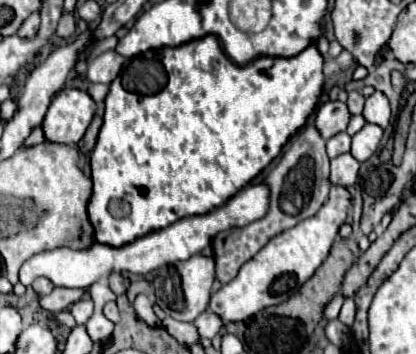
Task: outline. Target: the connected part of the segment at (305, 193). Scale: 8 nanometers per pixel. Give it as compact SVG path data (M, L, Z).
M308 124L296 134L296 138L292 138L280 160L264 174L264 182L270 190L270 204L266 216L262 220L256 220L254 224L218 232L212 238L216 278L222 284L228 284L238 274L240 266L246 260L250 260L254 254L258 254L258 250L264 248L276 234L296 226L300 220L314 216L328 198L328 190L330 190L328 174L330 174L330 160L326 156L326 140L318 136L314 124Z

